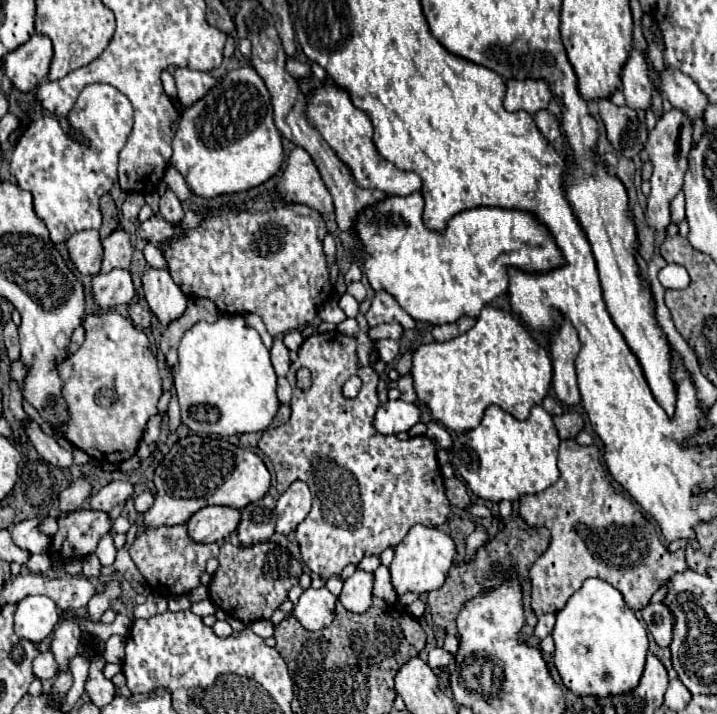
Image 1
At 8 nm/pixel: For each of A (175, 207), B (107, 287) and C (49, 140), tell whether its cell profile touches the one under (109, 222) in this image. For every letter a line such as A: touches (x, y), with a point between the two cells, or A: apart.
A: apart
B: apart
C: touches (100, 211)

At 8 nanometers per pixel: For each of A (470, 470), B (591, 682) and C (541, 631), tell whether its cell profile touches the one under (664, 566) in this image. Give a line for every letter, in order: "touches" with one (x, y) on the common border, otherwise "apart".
A: touches (552, 483)
B: touches (603, 581)
C: touches (547, 613)

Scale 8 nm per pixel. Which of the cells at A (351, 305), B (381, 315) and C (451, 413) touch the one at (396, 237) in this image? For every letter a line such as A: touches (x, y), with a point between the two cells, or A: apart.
A: apart
B: touches (398, 305)
C: touches (481, 310)

